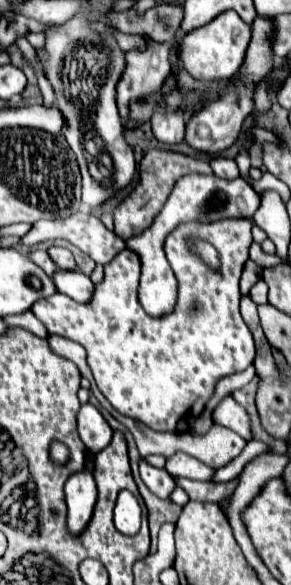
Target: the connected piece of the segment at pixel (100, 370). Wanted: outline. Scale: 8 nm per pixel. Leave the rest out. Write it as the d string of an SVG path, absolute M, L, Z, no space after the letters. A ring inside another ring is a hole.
M231 218L225 222L213 222L211 226L183 224L167 236L164 251L179 282L179 298L175 310L163 318L147 316L137 300L141 260L129 248L121 250L109 264L105 264L105 280L95 286L95 294L89 302L81 304L61 292L55 292L53 296L35 302L35 316L47 326L49 334L59 334L63 338L79 342L87 350L97 388L117 412L143 422L155 432L187 432L213 396L217 382L223 376L245 370L249 364L253 364L255 358L255 342L251 330L247 328L239 312L239 276L243 264L249 258L249 246L253 242L251 226L251 220ZM189 238L209 240L209 244L213 244L219 252L219 268L211 270L199 258L199 254L191 252L187 242Z

